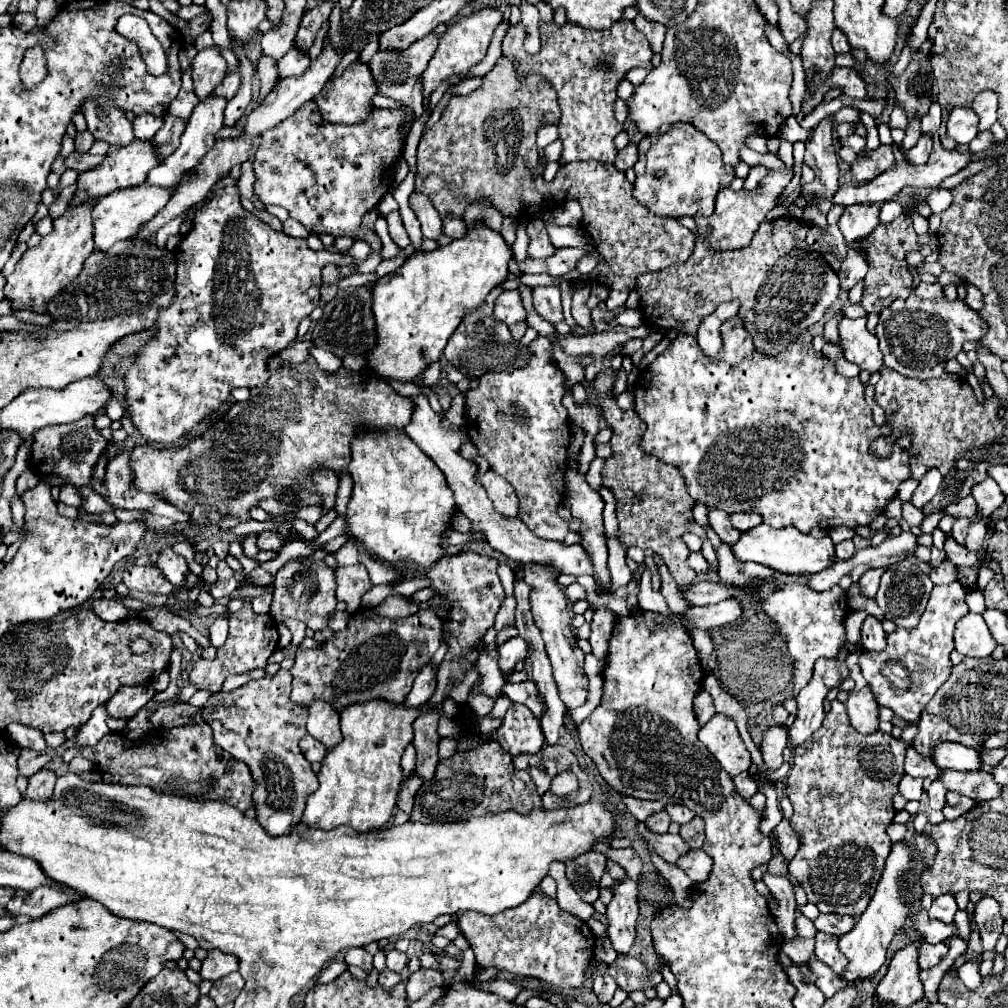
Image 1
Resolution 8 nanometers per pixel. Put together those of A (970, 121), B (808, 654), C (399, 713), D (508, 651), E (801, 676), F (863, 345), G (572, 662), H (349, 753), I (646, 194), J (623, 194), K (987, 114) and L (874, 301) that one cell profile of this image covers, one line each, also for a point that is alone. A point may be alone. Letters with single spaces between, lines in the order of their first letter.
A
B E
C H
D
F
G
I
J
K
L

